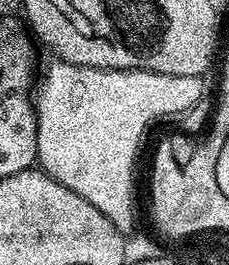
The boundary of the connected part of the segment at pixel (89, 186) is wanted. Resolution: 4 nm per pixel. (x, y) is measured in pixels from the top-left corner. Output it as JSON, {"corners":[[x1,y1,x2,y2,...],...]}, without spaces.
{"corners":[[53,62,49,73,40,77,35,88,37,114,37,164,40,171,55,178,67,190,79,194,95,210,99,210,122,234,134,231,133,219,137,208,133,205,133,167,137,151,145,136,145,127,160,116,179,114,203,97,201,76,168,76,158,72,135,70,107,70,84,68,64,62]]}

